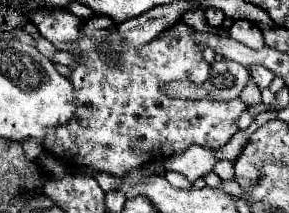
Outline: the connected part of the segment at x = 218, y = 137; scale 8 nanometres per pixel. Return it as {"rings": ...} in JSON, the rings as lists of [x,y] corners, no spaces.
{"rings":[[[108,16],[88,20],[80,38],[74,42],[82,54],[74,56],[78,66],[72,68],[70,76],[78,110],[66,126],[58,126],[58,130],[46,134],[44,148],[68,164],[90,166],[118,178],[154,158],[160,160],[180,154],[194,144],[214,150],[222,148],[238,130],[236,120],[246,108],[242,100],[184,100],[170,98],[160,90],[162,84],[172,80],[188,78],[194,84],[206,82],[210,64],[204,62],[194,34],[190,26],[178,22],[146,46],[134,48],[126,44]]]}

